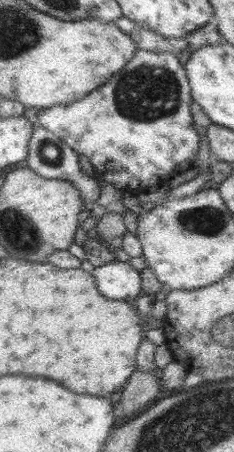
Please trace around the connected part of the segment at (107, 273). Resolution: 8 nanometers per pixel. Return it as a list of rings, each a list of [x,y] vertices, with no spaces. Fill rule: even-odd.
[[[114,260],[97,266],[93,277],[100,294],[106,298],[128,301],[142,295],[141,271],[129,261]]]

